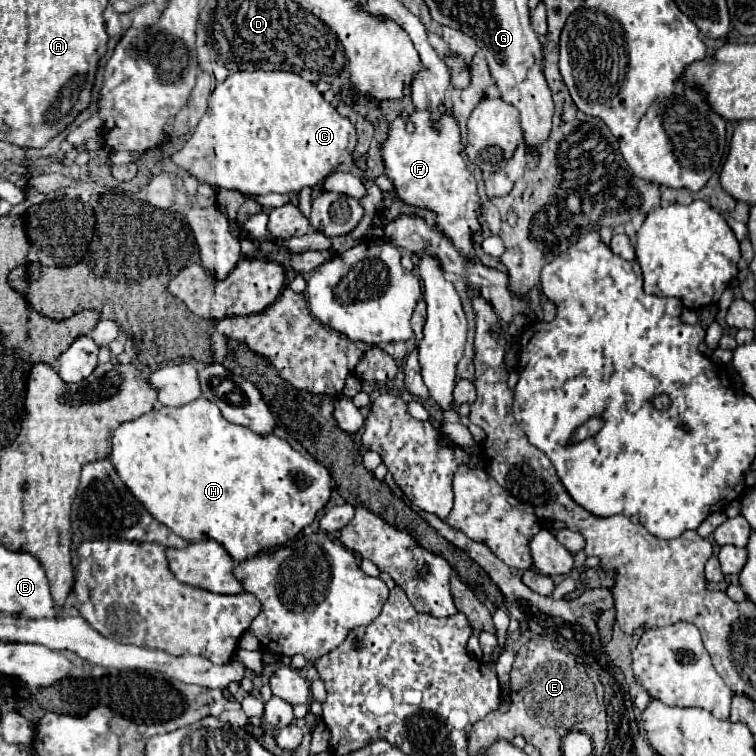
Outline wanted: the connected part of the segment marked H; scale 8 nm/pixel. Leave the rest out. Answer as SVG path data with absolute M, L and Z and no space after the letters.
M206 398L180 408L156 404L138 420L120 424L112 436L110 460L120 480L158 522L188 542L216 540L236 562L296 538L328 504L332 492L330 474L320 462L302 456L274 434L260 436L244 426L230 424L220 408Z

